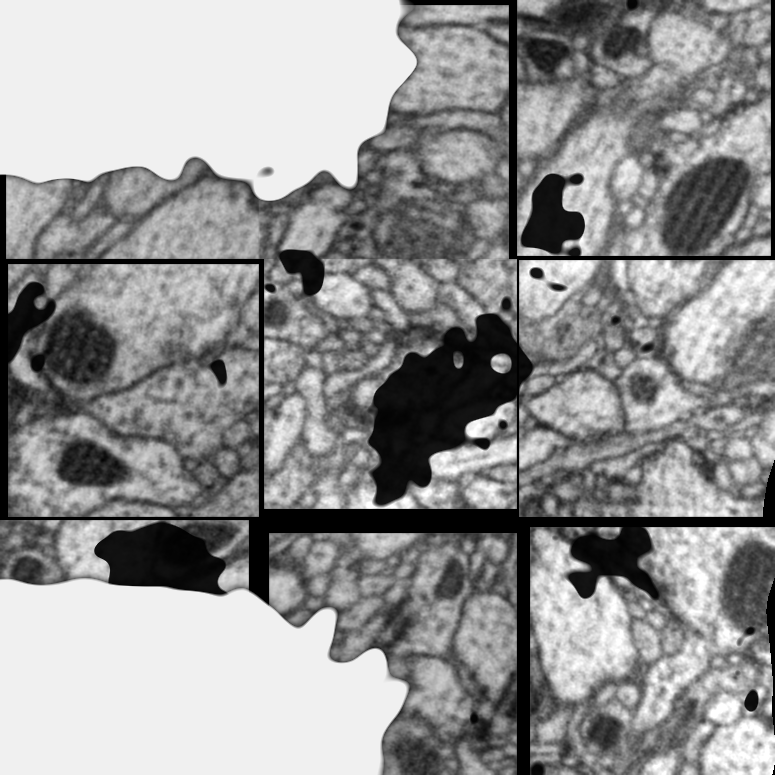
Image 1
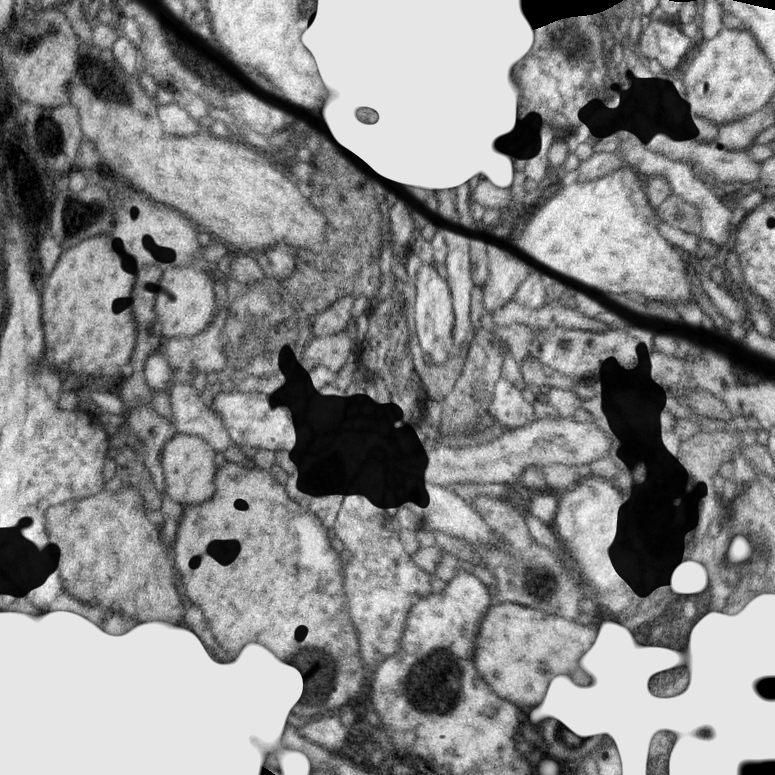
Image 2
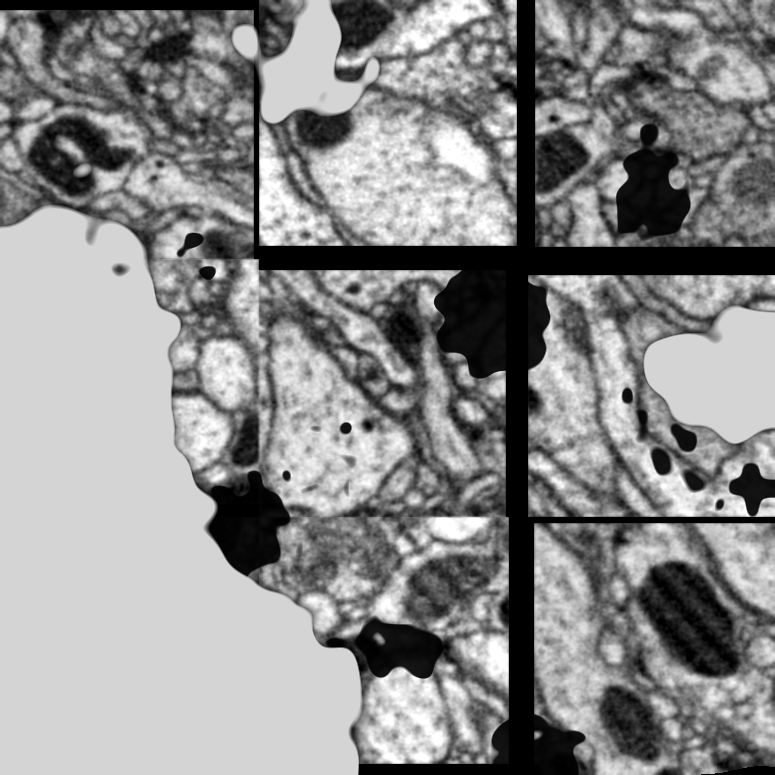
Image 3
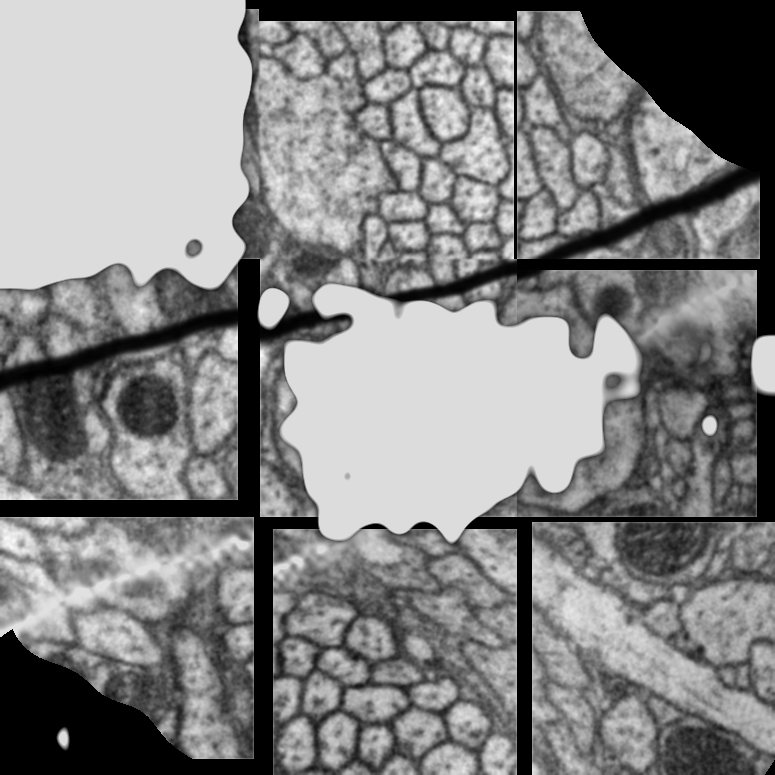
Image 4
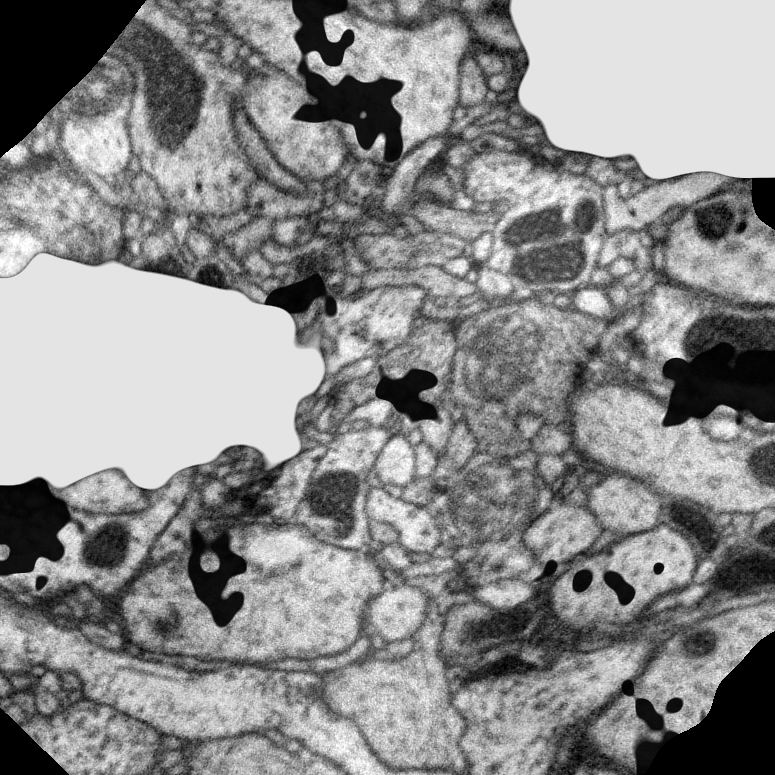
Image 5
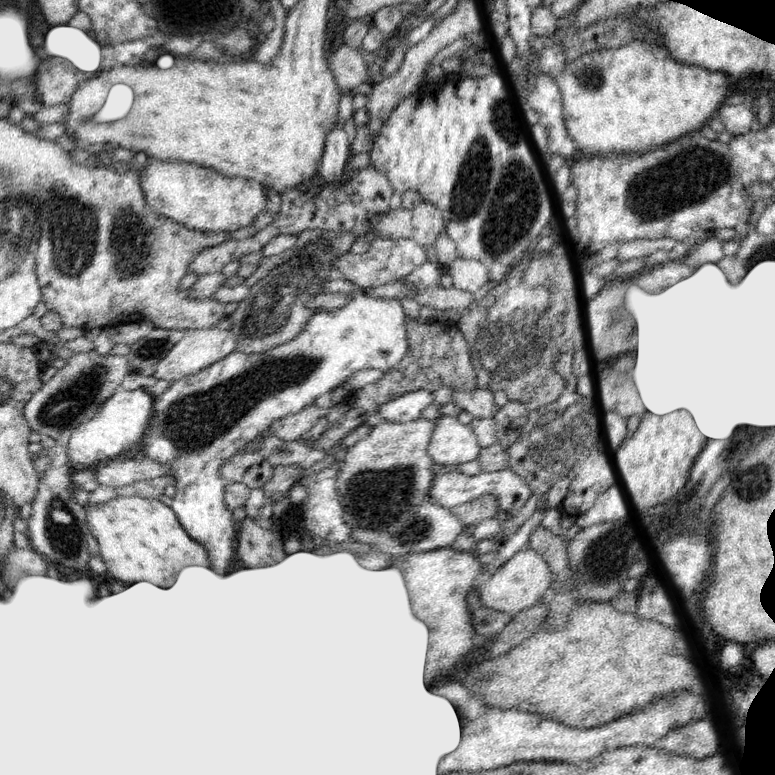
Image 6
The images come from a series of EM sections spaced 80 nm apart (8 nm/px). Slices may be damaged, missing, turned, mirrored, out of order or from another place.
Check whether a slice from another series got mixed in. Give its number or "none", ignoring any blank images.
4

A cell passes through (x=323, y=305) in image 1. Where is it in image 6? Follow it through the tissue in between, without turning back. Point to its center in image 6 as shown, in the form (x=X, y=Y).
(x=455, y=445)

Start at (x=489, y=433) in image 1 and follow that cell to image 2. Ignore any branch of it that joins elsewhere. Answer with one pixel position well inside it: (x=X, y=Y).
(x=434, y=317)

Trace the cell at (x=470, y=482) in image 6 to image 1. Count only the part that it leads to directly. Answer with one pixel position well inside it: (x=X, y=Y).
(x=313, y=223)

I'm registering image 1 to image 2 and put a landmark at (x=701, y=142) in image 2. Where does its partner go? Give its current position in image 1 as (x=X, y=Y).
(x=685, y=745)

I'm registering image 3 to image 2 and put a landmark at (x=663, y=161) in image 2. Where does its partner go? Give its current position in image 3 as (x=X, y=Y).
(x=420, y=409)

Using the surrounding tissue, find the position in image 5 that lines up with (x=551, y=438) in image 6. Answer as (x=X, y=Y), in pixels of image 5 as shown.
(x=481, y=496)

